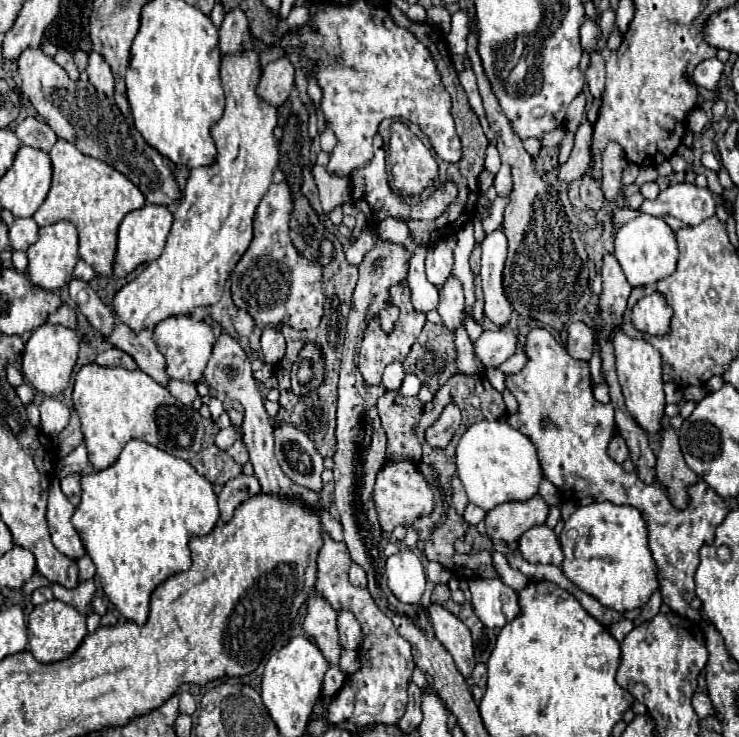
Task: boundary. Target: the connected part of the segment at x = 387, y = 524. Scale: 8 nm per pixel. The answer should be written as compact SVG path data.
M386 460L382 470L376 474L372 498L384 532L392 532L396 526L412 526L414 520L430 516L434 510L434 494L420 474L418 464L412 460Z

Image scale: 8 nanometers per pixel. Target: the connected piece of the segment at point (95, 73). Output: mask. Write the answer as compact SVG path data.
M96 52L90 54L90 62L88 62L86 72L88 72L90 84L96 90L104 92L112 100L114 98L114 76L112 76L110 66L104 62L104 58L100 54L96 54Z

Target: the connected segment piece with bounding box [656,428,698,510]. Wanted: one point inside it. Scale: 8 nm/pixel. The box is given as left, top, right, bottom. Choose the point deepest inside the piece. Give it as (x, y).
(672, 471)

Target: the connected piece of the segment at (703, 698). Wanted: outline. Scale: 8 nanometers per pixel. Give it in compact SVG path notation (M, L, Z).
M696 692L692 696L692 708L694 708L694 712L698 714L700 720L704 720L704 718L708 718L708 716L714 714L714 708L712 708L710 698L706 694L702 694L702 692Z

